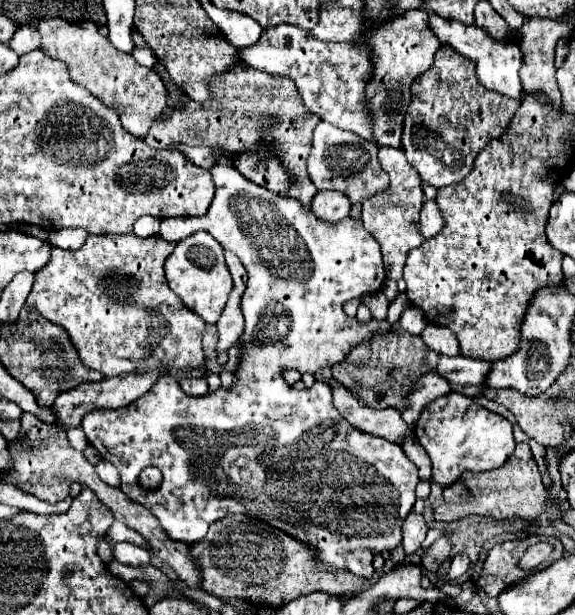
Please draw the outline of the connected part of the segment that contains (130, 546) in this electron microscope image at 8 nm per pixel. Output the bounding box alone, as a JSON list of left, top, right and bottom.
[113,541,150,567]

